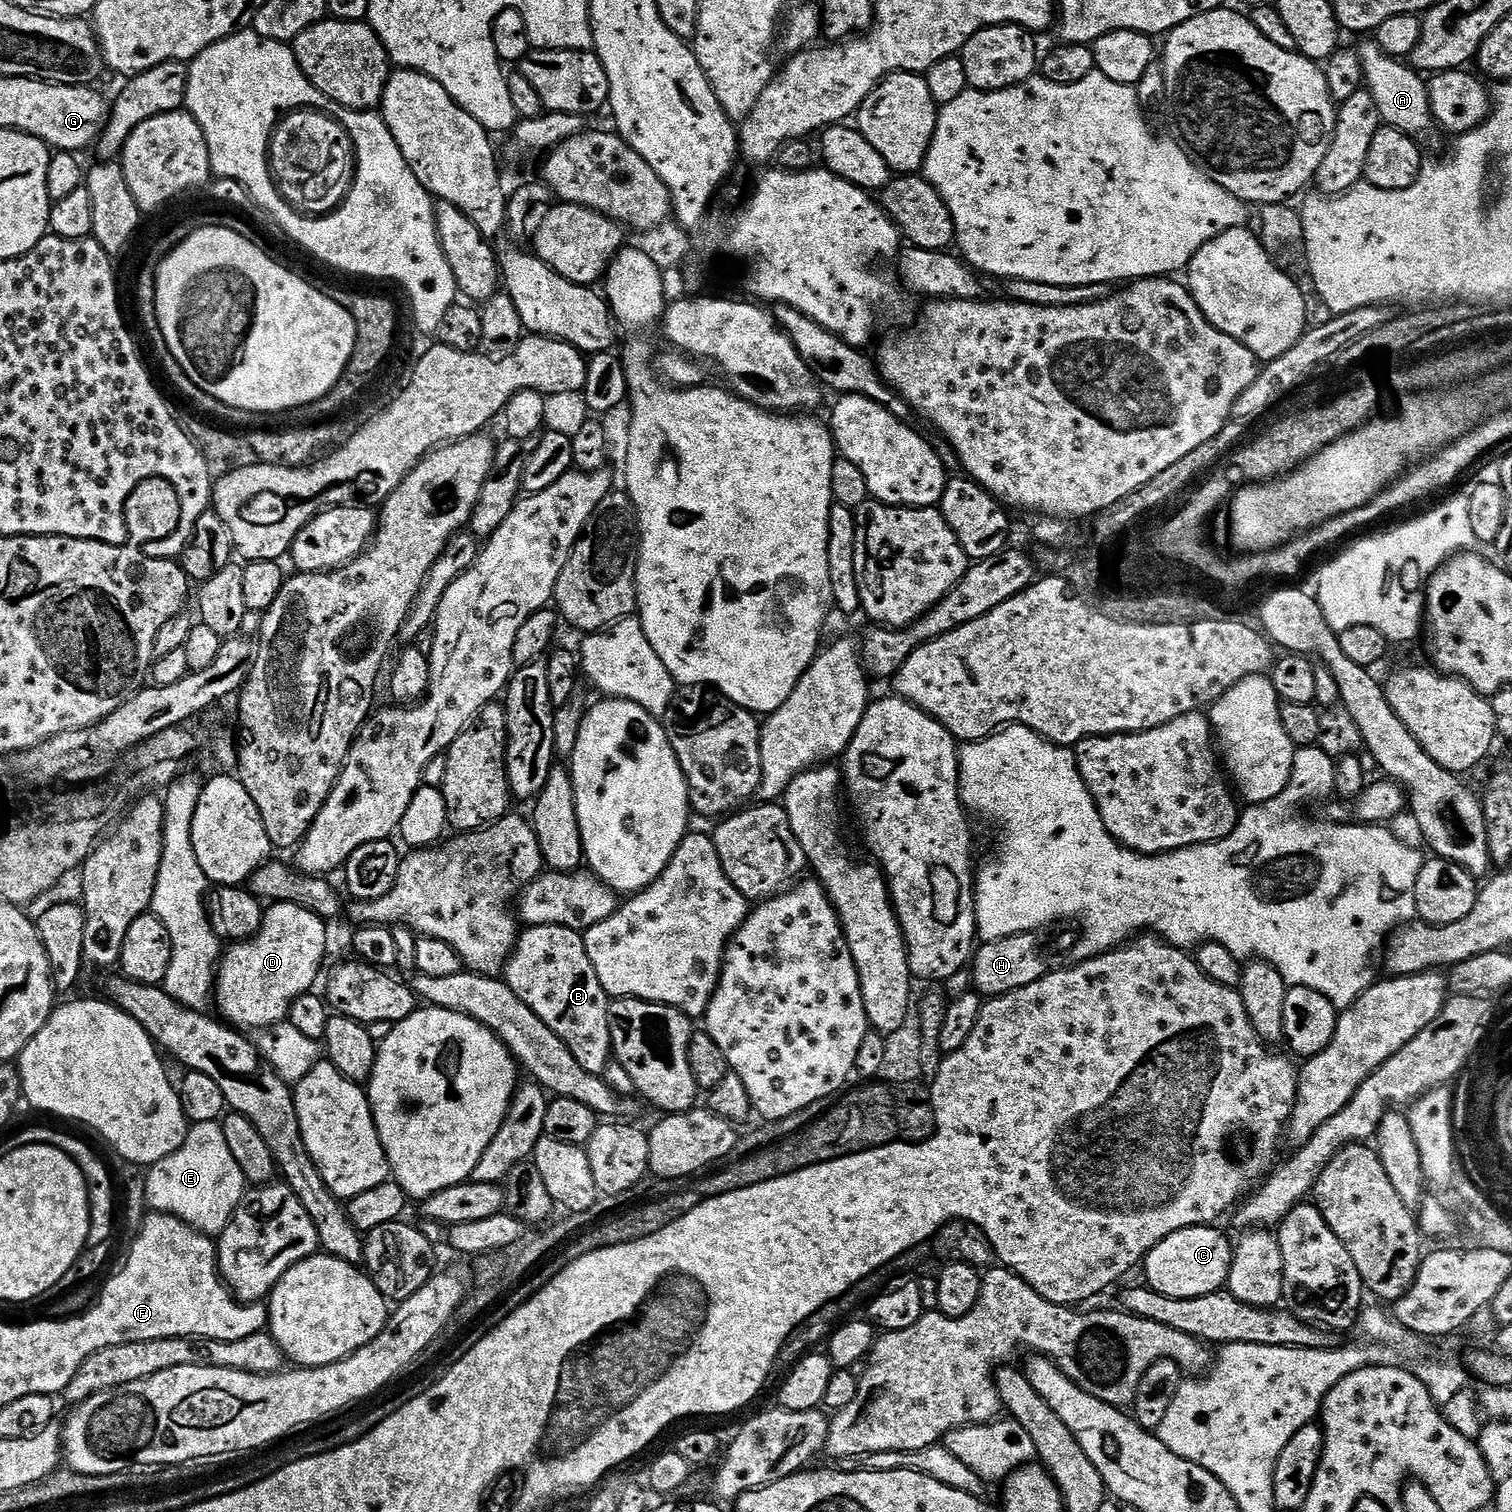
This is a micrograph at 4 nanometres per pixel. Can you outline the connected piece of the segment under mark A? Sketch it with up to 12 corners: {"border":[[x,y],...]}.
{"border":[[1375,39],[1358,48],[1381,121],[1421,138],[1434,128],[1428,85],[1411,66],[1392,68]]}

